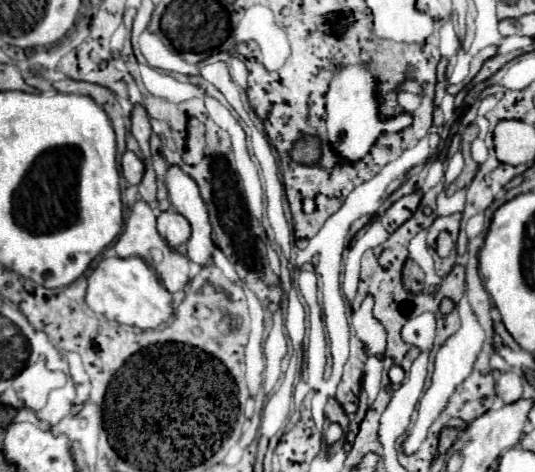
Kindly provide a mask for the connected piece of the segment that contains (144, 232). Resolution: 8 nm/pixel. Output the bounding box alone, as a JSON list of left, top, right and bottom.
[114,201,188,293]

